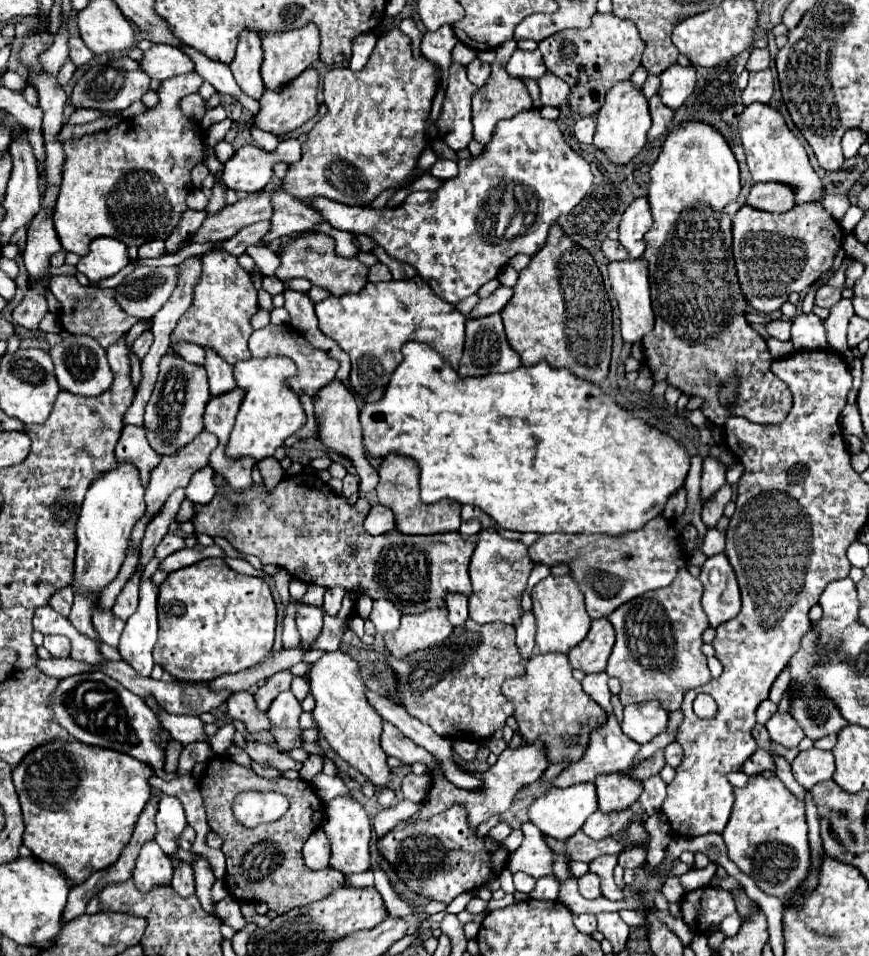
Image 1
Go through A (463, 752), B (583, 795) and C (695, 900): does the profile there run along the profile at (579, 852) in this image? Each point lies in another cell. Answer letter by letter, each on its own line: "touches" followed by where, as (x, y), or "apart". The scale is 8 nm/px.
A: apart
B: touches (562, 841)
C: apart

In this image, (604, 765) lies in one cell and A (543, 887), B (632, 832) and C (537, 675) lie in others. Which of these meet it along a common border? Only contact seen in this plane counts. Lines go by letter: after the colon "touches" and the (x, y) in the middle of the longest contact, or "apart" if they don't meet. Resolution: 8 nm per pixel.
A: apart
B: apart
C: touches (588, 742)

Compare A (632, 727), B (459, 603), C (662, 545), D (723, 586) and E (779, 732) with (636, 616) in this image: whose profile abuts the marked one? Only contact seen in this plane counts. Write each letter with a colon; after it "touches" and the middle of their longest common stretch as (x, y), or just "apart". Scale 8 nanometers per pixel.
A: touches (650, 701)
B: apart
C: touches (648, 591)
D: touches (701, 601)
E: apart

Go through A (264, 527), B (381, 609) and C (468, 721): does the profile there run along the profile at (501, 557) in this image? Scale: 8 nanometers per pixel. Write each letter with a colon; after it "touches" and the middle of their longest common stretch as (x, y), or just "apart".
A: touches (469, 565)
B: apart
C: touches (490, 622)

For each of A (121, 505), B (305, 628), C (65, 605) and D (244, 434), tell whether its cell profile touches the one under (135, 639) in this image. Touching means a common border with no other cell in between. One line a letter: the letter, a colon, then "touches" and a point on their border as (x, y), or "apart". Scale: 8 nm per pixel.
A: touches (121, 633)
B: apart
C: apart
D: apart

